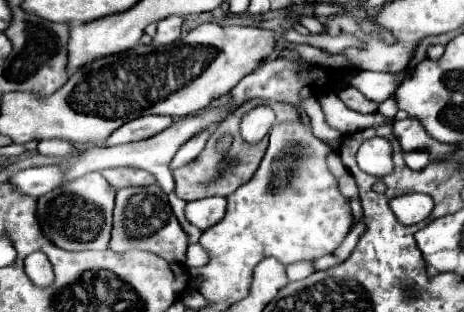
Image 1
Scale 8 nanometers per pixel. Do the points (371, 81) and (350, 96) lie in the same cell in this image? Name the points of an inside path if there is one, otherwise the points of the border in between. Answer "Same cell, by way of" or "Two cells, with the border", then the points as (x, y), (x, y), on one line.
Two cells, with the border (346, 84), (359, 90), (367, 100), (380, 105)

